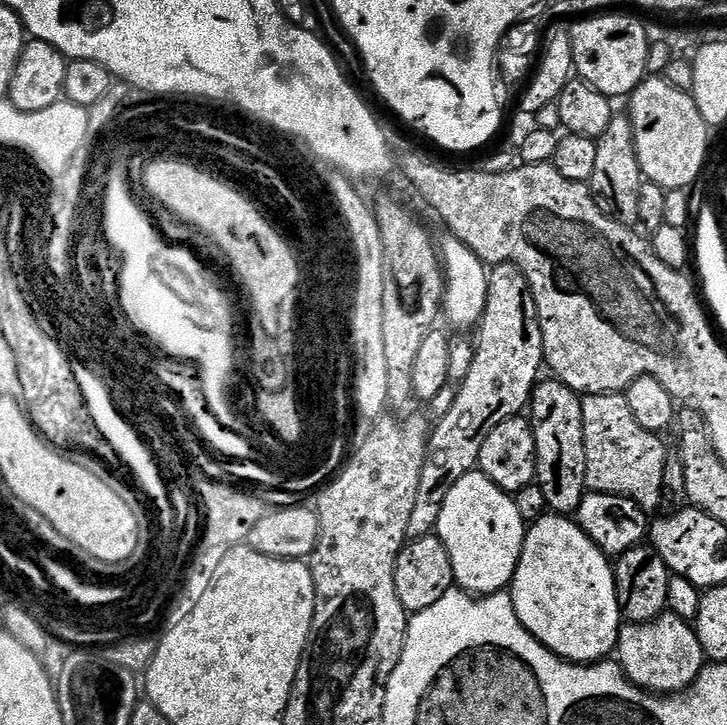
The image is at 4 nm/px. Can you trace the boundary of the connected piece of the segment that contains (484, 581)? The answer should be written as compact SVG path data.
M479 470L467 472L446 494L446 503L442 506L442 514L438 514L435 535L446 546L452 563L453 581L463 591L476 596L493 596L495 592L505 591L511 585L518 558L522 554L526 525L522 514L518 514L518 506L515 499L509 493L504 492L499 486Z

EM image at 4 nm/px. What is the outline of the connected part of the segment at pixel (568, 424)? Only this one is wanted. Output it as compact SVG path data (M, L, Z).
M555 378L537 383L530 401L530 423L536 443L536 479L553 513L571 517L586 494L586 446L582 434L581 397Z

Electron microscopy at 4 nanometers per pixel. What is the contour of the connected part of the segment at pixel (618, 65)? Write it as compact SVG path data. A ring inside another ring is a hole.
M597 14L577 19L573 23L576 25L570 28L574 42L575 75L610 98L631 97L632 91L648 76L646 54L650 35L643 22L632 16L635 15Z

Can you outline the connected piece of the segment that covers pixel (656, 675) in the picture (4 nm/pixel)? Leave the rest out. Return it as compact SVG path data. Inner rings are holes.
M667 610L650 622L625 623L620 629L615 655L628 681L653 694L679 694L688 691L706 666L702 642L698 642L695 627Z

